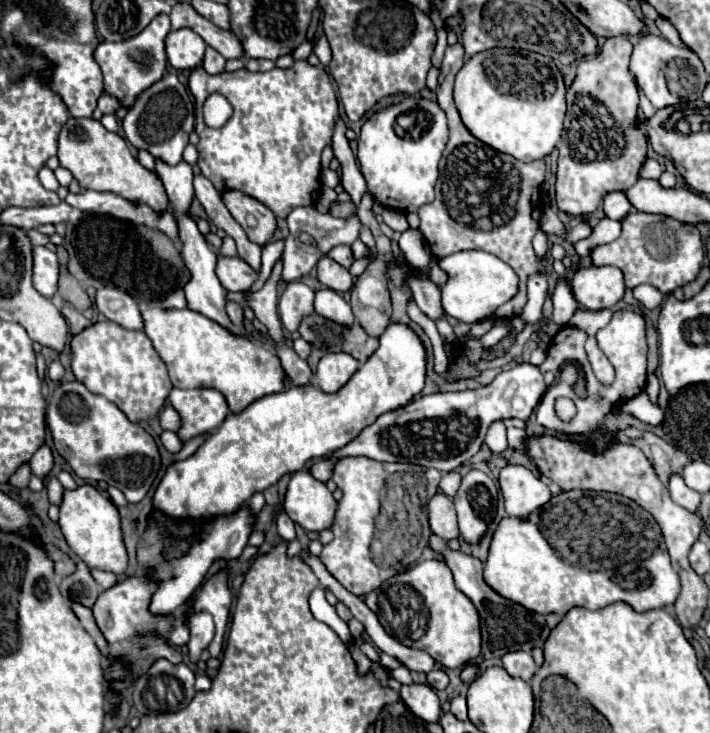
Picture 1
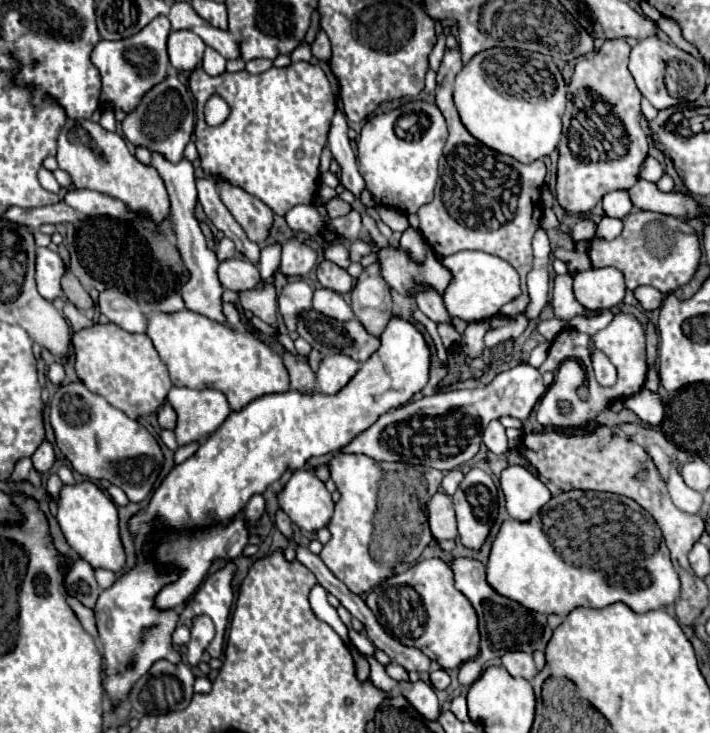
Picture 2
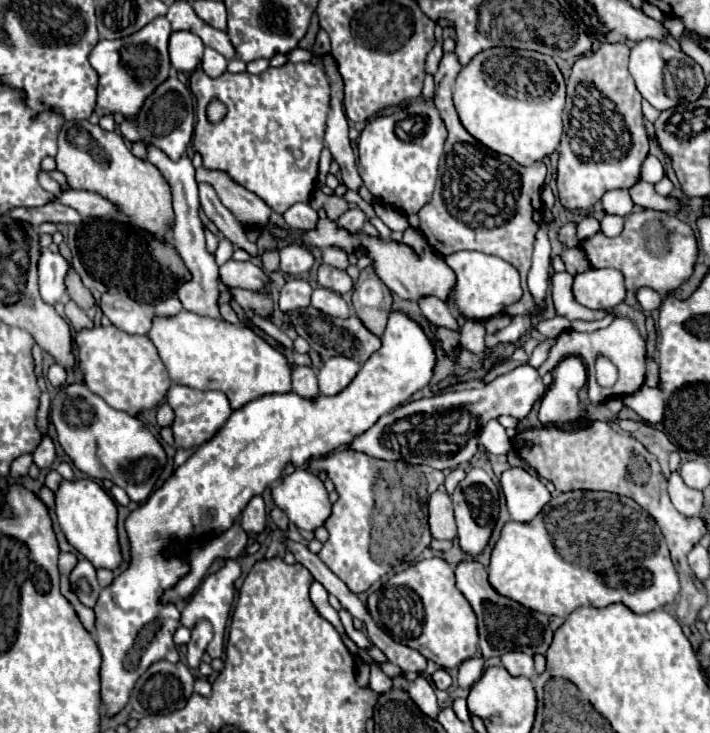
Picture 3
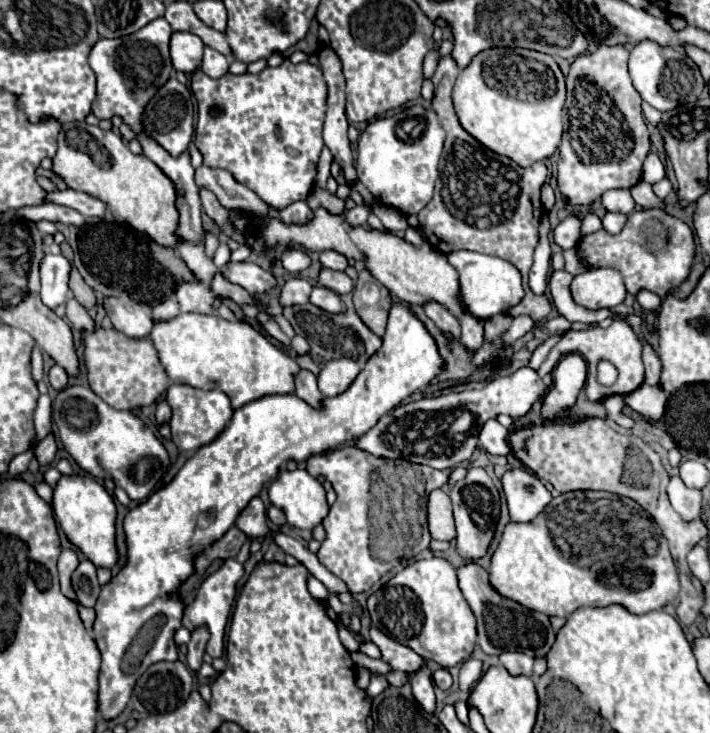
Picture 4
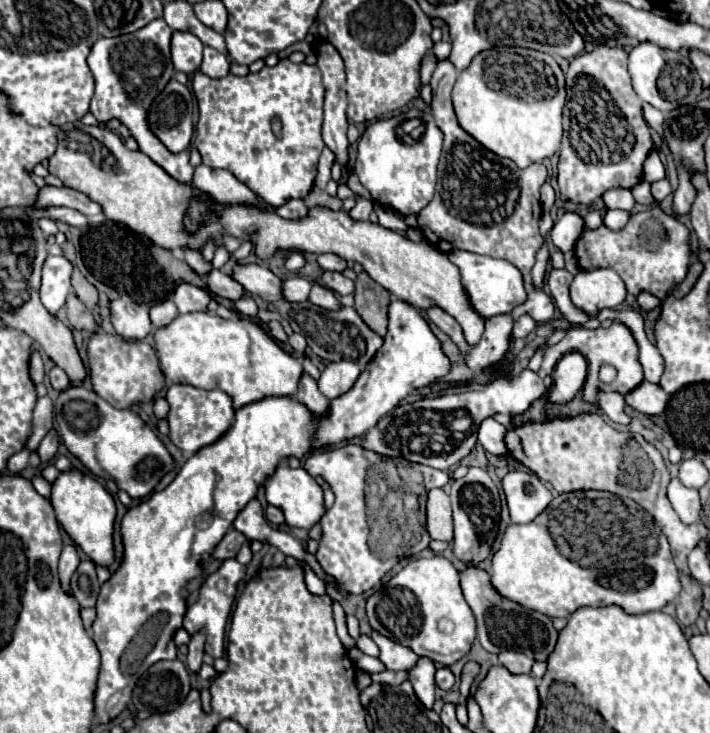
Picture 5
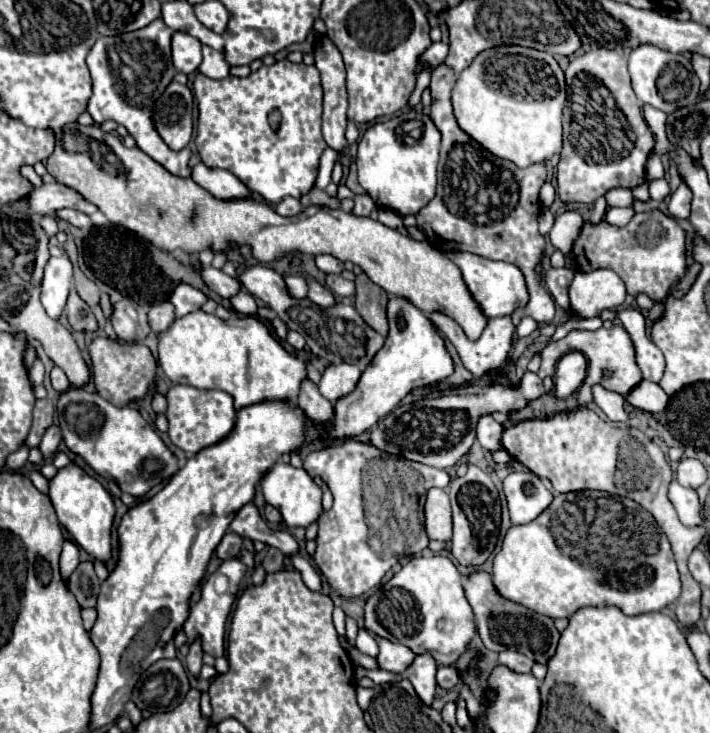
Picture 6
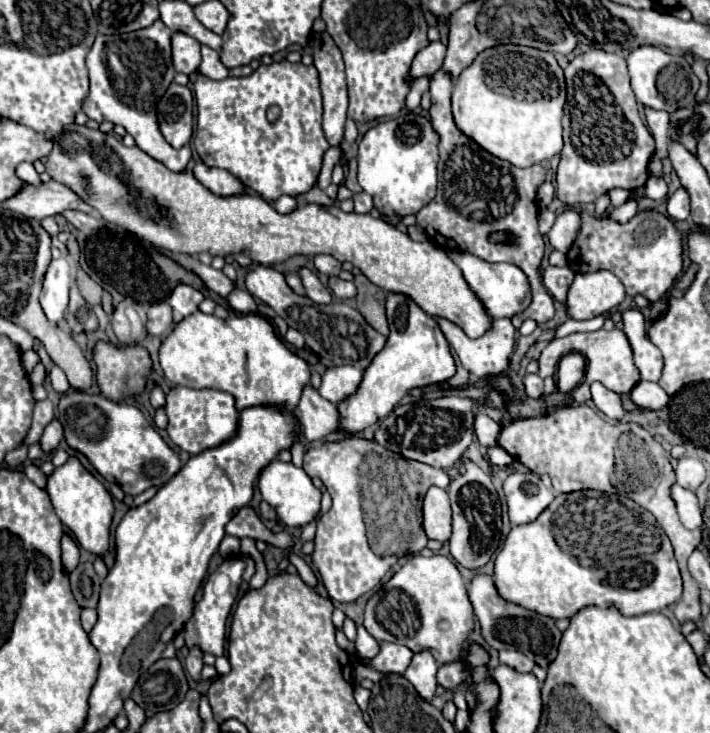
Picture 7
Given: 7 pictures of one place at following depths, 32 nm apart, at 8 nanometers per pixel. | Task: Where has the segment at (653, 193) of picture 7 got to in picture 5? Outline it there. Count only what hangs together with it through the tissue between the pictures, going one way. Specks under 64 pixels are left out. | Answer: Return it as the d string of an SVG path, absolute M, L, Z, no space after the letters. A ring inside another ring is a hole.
M664 178L651 184L651 193L656 201L662 201L667 195L672 193L669 181Z

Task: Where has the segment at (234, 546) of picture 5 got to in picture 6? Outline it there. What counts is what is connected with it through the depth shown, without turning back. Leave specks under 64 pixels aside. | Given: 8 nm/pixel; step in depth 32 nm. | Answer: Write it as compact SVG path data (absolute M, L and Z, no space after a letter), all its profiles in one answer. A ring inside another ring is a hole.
M230 532L222 538L222 542L218 544L218 548L216 548L216 554L220 556L220 558L236 558L238 554L240 554L240 550L242 550L242 538L240 536L232 536Z

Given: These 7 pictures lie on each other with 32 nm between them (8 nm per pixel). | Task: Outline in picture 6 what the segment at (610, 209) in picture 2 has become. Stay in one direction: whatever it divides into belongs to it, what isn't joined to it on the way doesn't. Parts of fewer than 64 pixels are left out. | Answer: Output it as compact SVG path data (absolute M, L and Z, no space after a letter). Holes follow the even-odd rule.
M614 188L606 192L606 200L608 200L608 206L628 206L634 202L632 192L626 188Z

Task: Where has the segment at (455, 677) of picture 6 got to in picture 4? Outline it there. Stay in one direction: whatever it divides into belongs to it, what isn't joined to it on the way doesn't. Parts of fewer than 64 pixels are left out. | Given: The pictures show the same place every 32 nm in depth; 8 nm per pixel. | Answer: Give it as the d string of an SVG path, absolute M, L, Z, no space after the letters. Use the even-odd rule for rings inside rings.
M440 668L434 672L434 684L440 688L440 690L448 690L452 686L452 676L446 668Z

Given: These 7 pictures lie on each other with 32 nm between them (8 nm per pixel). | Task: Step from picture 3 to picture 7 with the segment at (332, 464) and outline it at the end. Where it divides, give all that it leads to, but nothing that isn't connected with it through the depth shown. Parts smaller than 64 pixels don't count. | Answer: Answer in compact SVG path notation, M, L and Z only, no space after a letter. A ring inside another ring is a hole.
M346 436L342 440L324 442L316 448L306 450L304 454L304 472L310 478L318 476L332 496L332 508L318 520L318 530L314 536L314 552L310 560L328 596L340 604L352 604L362 594L370 592L382 580L388 568L396 562L396 556L378 556L376 552L372 552L372 548L368 548L368 538L364 532L358 466L364 454L370 452L368 446L374 444L368 442L366 438Z

